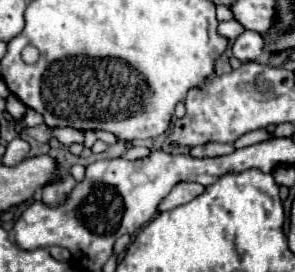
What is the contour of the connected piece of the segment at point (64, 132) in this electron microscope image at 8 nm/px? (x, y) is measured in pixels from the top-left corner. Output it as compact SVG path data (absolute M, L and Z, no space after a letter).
M50 128L50 132L64 146L70 146L74 142L84 142L84 132L76 128Z

